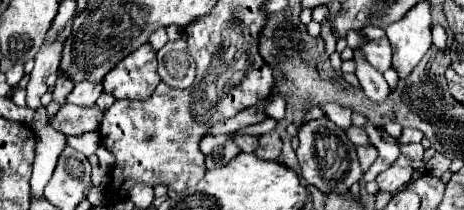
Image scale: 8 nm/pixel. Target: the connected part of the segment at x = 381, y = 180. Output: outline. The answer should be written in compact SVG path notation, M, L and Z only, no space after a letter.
M402 156L398 162L394 162L386 172L382 172L376 182L380 192L390 192L396 194L404 184L410 182L414 168L410 166L410 160L406 156Z

